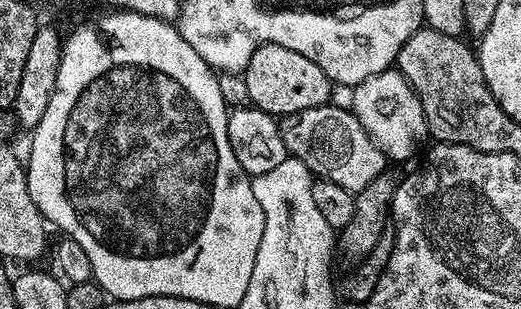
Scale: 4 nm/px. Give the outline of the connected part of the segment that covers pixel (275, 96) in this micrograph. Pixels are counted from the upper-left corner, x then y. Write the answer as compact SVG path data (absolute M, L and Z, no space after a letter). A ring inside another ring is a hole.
M259 46L255 54L251 54L251 62L247 62L243 75L247 82L250 105L274 118L290 116L299 110L311 110L320 104L328 104L331 100L331 82L327 74L323 74L323 70L315 66L311 58L303 58L303 54L287 50L287 46Z

